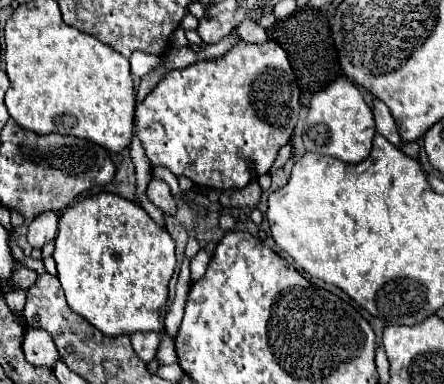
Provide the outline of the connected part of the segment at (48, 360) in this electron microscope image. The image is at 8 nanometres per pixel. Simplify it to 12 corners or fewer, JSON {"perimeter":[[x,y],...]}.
{"perimeter":[[26,330],[22,348],[34,366],[54,368],[58,348],[44,330]]}

